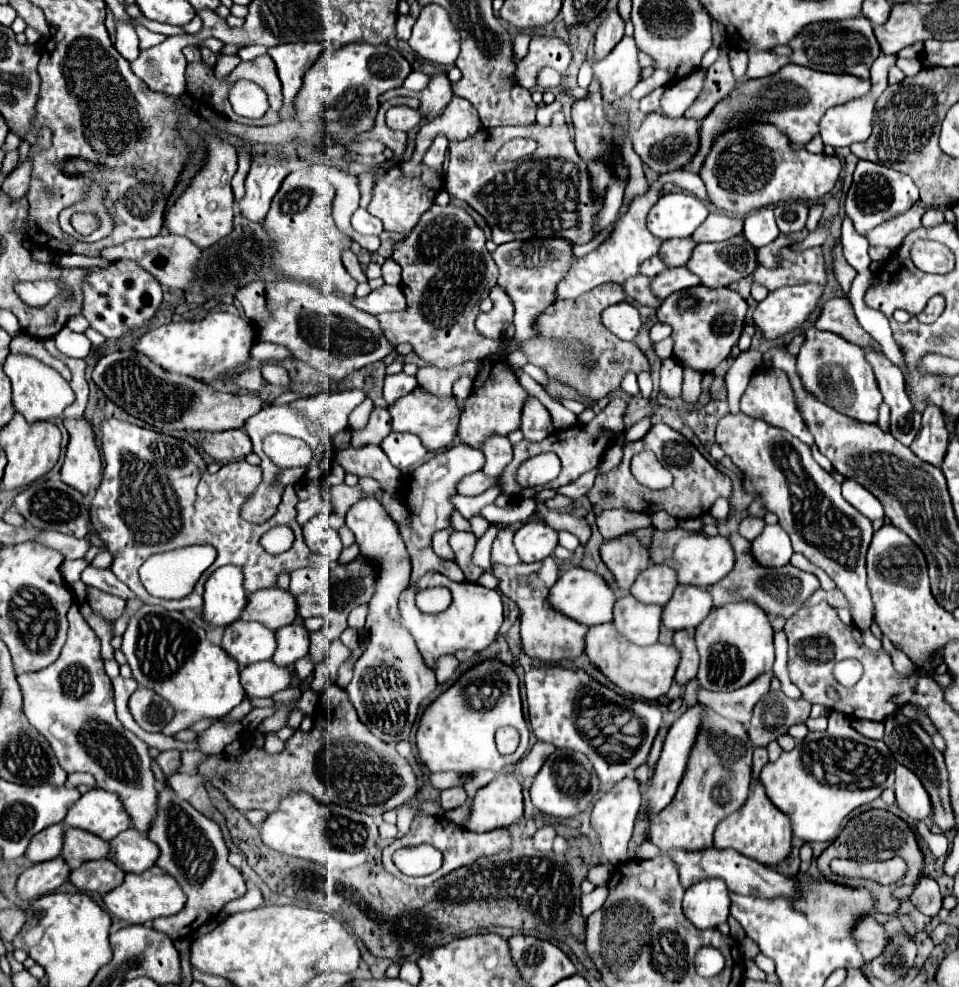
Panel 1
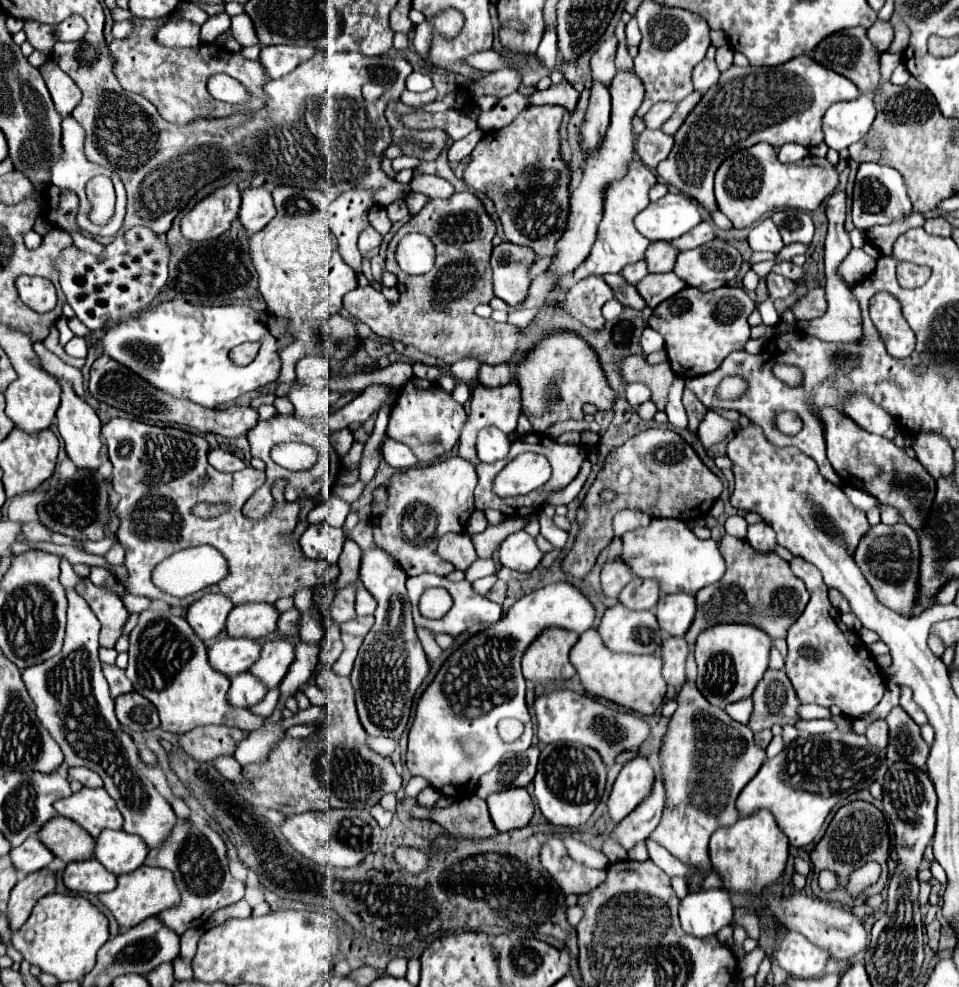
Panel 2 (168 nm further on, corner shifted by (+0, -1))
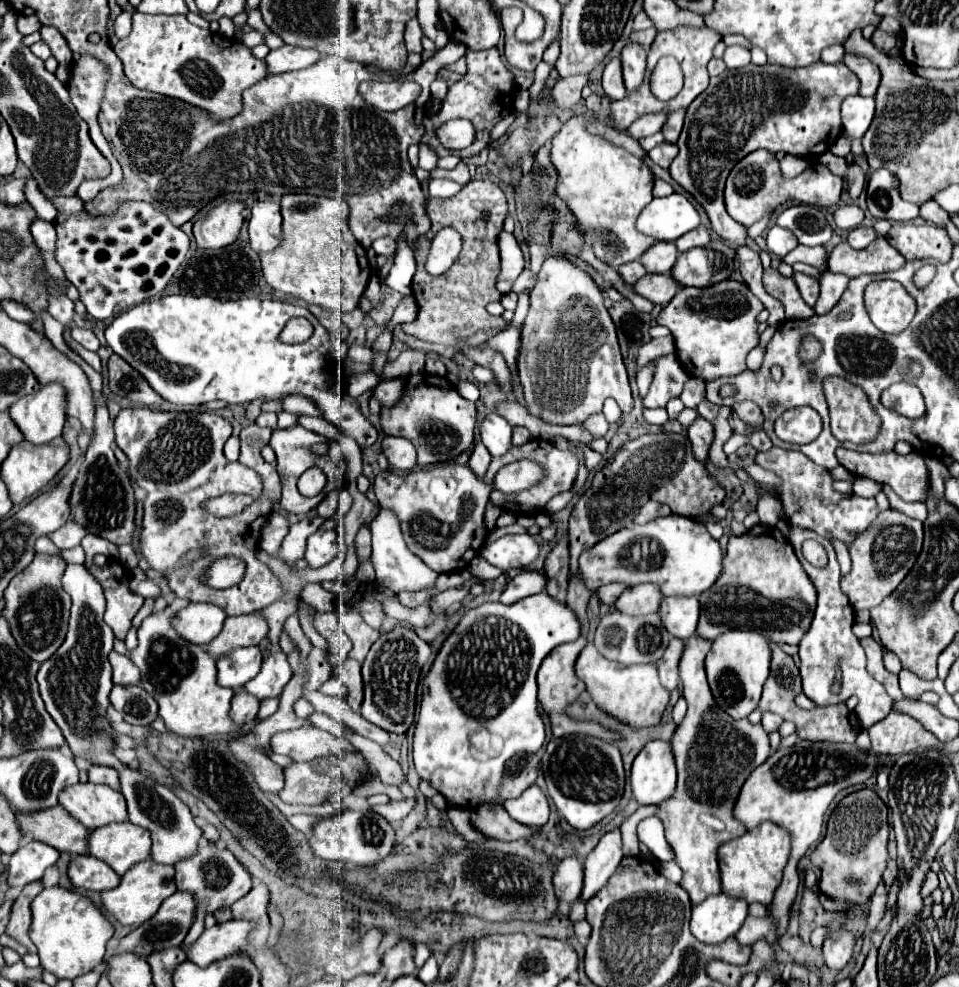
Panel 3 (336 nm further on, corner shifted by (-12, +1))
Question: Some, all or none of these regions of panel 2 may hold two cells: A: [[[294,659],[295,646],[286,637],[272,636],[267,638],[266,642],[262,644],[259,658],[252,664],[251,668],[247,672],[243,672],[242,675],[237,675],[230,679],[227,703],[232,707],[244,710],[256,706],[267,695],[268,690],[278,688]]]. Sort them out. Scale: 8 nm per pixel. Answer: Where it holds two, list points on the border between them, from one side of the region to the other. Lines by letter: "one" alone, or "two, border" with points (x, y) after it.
A: two, border (248, 670), (258, 681), (268, 689)

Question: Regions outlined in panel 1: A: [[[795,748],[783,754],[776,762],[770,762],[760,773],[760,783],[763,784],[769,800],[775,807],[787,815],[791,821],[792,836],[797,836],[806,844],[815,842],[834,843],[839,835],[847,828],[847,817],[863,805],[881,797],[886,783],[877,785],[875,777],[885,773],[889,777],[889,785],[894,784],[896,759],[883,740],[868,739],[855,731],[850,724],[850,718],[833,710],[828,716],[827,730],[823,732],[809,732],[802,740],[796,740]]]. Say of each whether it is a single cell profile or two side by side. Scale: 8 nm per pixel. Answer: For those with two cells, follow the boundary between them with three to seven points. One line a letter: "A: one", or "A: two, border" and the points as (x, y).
A: one

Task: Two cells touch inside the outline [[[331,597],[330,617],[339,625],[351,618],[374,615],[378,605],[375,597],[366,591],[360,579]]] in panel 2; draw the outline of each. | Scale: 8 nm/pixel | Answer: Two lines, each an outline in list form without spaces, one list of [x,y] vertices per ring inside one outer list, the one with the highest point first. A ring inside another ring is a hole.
[[[358,579],[354,584],[356,592],[354,602],[356,617],[374,615],[378,605],[377,600],[366,591],[366,587],[364,587],[362,580]]]
[[[351,583],[345,589],[341,589],[331,596],[330,617],[339,625],[345,622],[345,620],[351,620],[351,618],[356,617],[354,608],[355,595],[355,584]]]

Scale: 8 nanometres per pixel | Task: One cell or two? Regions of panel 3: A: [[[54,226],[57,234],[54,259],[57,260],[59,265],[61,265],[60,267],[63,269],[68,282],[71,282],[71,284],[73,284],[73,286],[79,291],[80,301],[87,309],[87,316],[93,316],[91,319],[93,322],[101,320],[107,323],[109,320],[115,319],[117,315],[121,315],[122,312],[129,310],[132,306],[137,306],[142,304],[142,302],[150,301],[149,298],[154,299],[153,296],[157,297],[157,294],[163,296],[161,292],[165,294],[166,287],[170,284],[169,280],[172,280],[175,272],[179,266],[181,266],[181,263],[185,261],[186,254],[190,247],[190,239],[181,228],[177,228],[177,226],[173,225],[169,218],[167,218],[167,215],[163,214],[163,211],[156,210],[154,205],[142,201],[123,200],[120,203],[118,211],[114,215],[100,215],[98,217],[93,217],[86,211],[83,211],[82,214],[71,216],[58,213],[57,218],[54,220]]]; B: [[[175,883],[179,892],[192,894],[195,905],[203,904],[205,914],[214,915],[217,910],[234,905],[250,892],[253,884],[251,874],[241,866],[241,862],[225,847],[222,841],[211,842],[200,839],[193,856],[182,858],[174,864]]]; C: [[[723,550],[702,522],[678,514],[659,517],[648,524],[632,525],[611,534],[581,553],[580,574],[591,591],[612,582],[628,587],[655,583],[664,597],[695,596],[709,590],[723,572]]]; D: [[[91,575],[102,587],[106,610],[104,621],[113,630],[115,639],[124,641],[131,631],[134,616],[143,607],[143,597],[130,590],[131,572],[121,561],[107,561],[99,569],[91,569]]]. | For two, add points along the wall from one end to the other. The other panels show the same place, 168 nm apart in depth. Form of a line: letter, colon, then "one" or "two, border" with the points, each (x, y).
A: one
B: one
C: one
D: one

